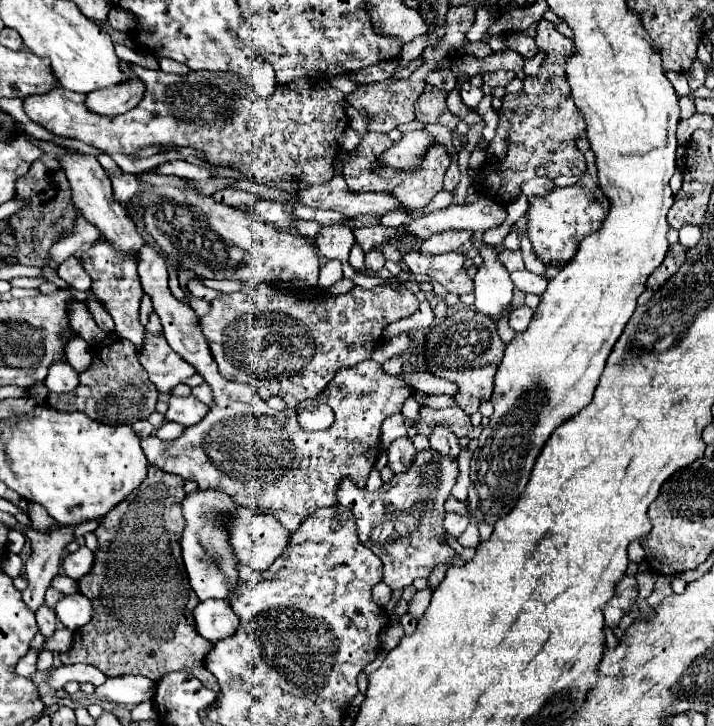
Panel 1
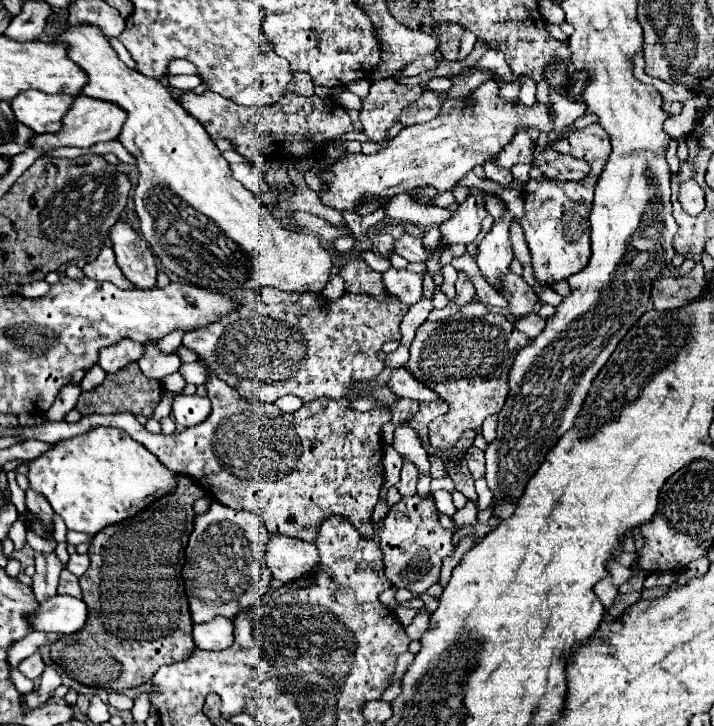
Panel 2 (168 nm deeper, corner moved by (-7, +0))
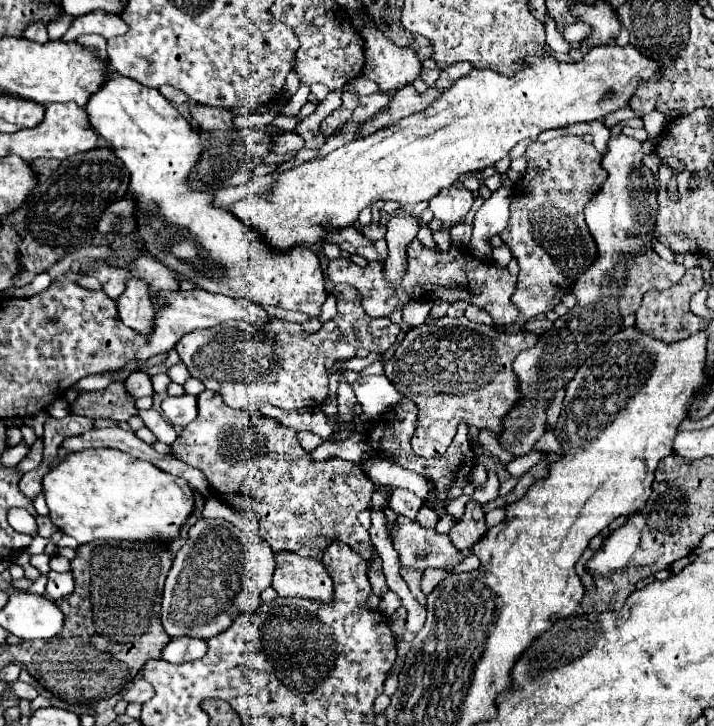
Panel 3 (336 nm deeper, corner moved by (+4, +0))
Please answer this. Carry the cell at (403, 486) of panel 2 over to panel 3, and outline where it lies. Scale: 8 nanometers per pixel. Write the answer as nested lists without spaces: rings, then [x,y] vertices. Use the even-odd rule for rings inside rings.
[[[399,487],[391,489],[389,507],[391,507],[397,515],[405,515],[405,517],[409,517],[409,519],[415,519],[415,513],[417,513],[417,509],[421,507],[421,503],[423,503],[423,501],[421,501],[415,493],[411,493],[411,491],[407,491],[407,489],[399,489]]]

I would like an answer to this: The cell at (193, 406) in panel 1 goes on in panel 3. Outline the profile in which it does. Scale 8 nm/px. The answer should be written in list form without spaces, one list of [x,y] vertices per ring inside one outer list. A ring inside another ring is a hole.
[[[183,395],[183,397],[165,397],[163,415],[173,427],[185,427],[197,417],[197,397]]]

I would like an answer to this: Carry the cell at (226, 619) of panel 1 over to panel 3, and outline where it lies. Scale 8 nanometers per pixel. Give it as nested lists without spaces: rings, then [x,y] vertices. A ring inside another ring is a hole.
[[[175,637],[169,641],[169,645],[163,649],[161,659],[169,663],[185,663],[195,661],[207,653],[207,641],[199,641],[195,637]]]

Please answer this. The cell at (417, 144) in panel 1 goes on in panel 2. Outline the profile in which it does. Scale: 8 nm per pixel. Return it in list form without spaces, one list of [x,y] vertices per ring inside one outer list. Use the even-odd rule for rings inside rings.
[[[574,71],[570,75],[570,95],[566,95],[564,89],[556,89],[550,85],[550,105],[544,105],[540,101],[536,101],[532,107],[522,105],[520,101],[516,101],[516,109],[512,101],[504,101],[500,97],[500,85],[496,81],[484,81],[474,93],[472,93],[472,101],[466,101],[462,109],[453,109],[449,113],[440,113],[434,121],[426,121],[426,123],[418,123],[418,125],[410,125],[404,127],[392,141],[386,141],[382,145],[380,151],[364,155],[364,153],[342,153],[342,157],[332,163],[326,169],[318,171],[318,177],[322,179],[322,183],[328,187],[322,195],[320,201],[326,207],[334,207],[338,211],[346,211],[346,209],[356,209],[364,203],[368,203],[374,197],[390,199],[398,193],[412,193],[416,189],[424,189],[424,187],[432,187],[436,191],[448,191],[452,189],[468,171],[472,171],[476,165],[484,165],[486,161],[496,161],[498,153],[512,141],[512,137],[516,135],[518,129],[528,129],[534,127],[538,131],[562,131],[564,127],[572,125],[578,117],[586,115],[586,101],[582,97],[584,87],[588,85],[590,75],[584,71]]]

